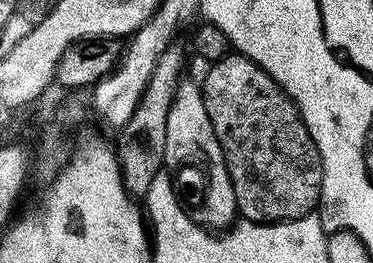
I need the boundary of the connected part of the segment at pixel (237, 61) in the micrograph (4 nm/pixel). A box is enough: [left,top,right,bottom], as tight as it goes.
[201,51,323,221]

